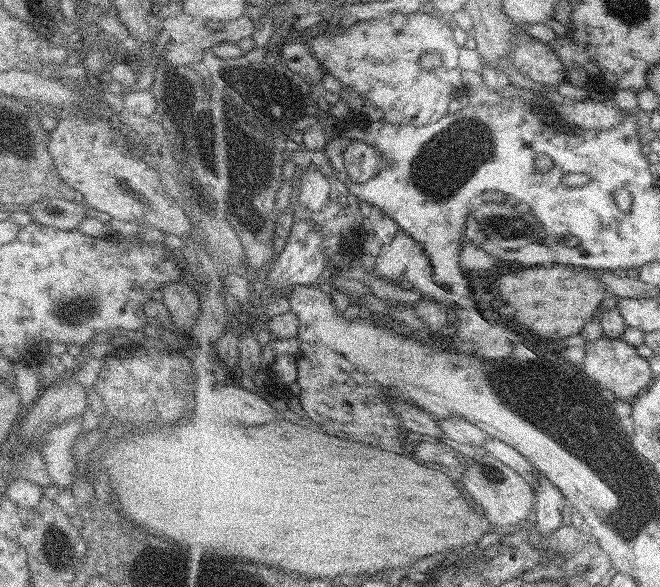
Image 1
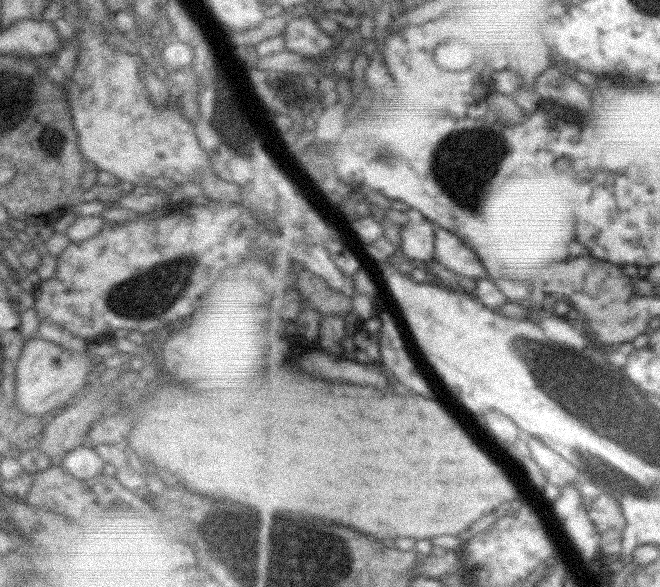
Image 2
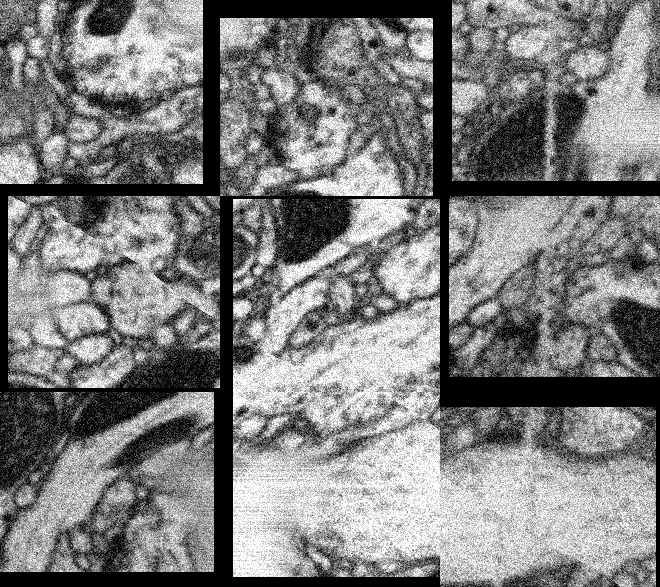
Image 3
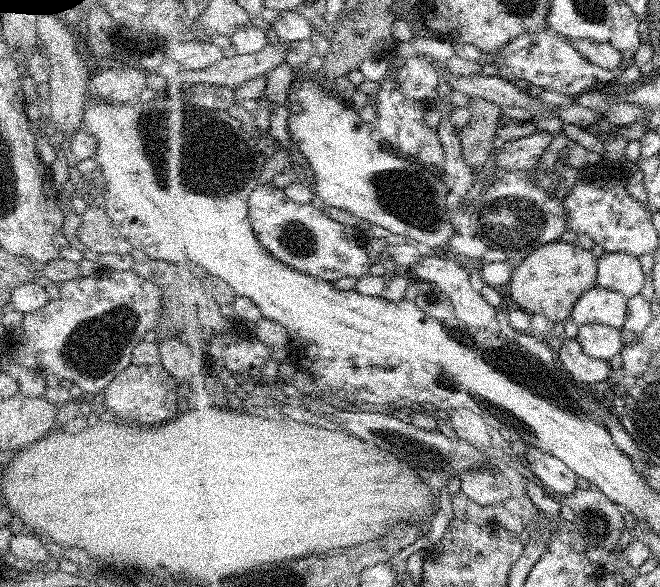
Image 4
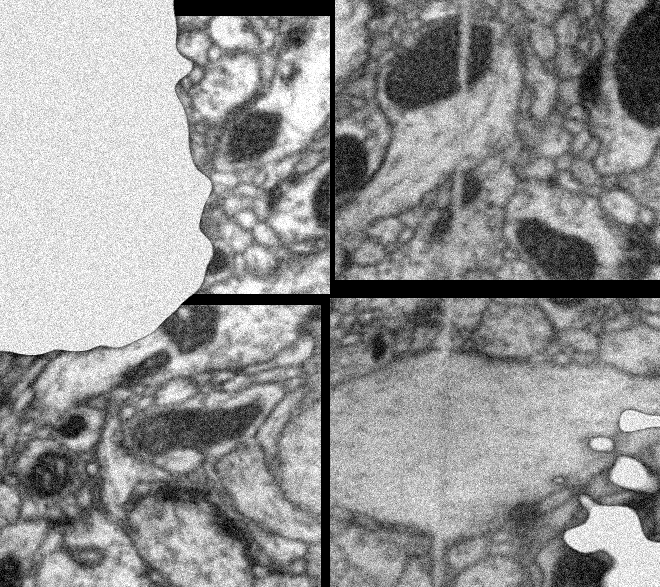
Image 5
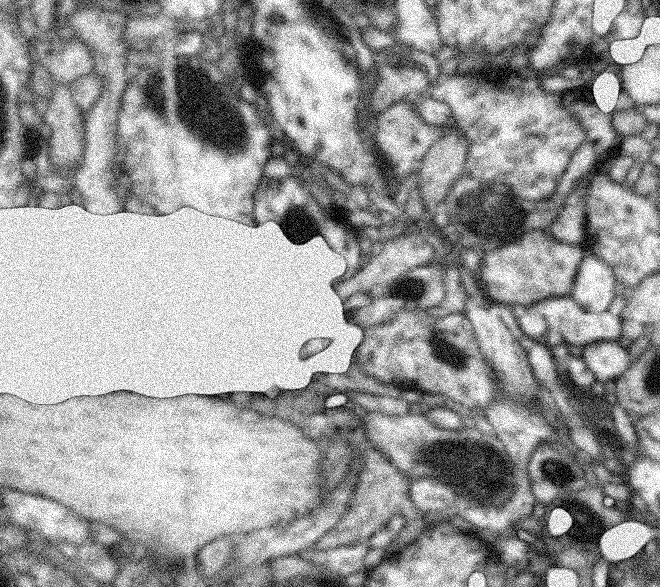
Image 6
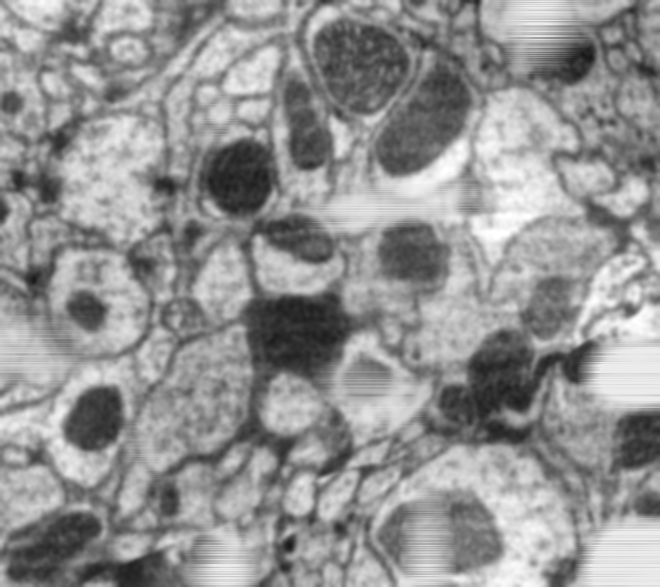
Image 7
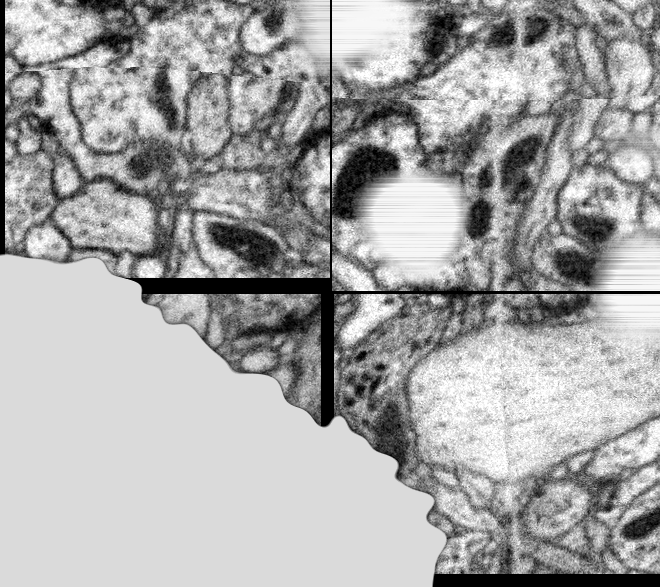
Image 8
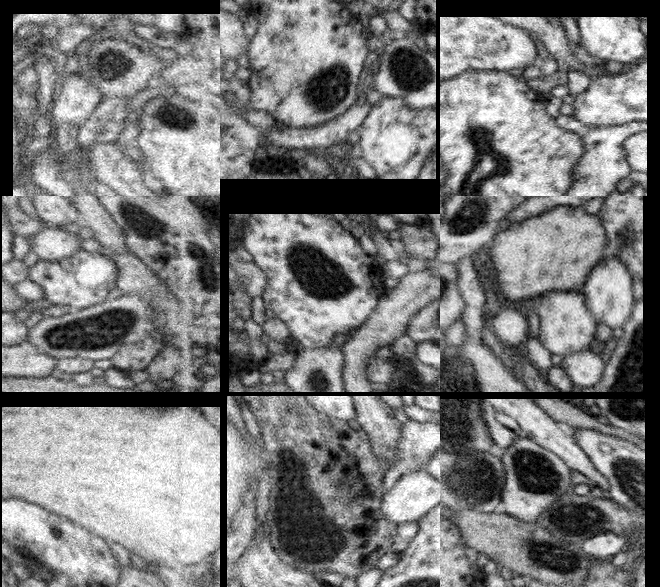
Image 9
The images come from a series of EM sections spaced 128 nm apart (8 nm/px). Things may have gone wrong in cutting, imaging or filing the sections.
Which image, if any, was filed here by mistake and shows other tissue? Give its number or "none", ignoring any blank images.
7

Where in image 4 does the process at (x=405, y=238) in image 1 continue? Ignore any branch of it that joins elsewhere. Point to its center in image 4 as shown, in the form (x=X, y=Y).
(x=470, y=306)

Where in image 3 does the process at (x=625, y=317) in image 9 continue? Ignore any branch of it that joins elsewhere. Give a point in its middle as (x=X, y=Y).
(x=62, y=287)

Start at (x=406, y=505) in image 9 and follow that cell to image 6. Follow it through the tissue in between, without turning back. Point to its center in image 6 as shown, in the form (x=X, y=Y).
(x=429, y=496)

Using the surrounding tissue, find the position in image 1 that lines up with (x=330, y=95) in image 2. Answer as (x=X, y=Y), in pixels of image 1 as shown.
(x=306, y=98)

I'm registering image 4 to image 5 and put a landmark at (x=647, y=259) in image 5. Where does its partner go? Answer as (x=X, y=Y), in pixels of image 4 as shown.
(x=22, y=341)

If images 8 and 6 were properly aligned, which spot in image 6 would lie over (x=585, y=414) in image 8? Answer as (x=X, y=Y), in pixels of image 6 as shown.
(x=109, y=484)

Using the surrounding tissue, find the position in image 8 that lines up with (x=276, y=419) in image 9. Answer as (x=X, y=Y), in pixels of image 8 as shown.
(x=413, y=352)

